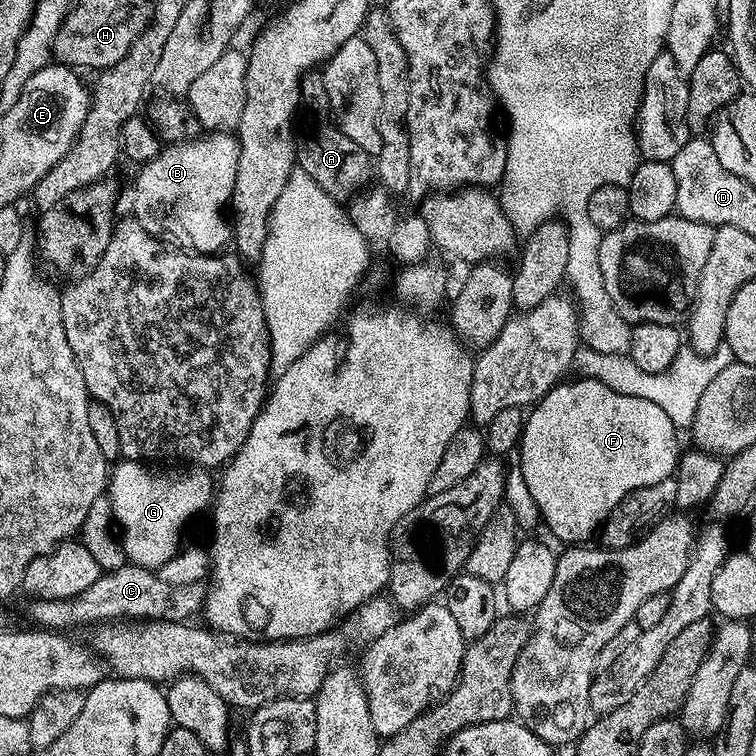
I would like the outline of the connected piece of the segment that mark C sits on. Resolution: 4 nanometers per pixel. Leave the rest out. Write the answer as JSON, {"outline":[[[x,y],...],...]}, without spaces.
{"outline":[[[125,562],[122,567],[118,567],[114,571],[103,571],[98,581],[94,582],[88,589],[82,590],[81,593],[76,594],[72,598],[62,599],[33,599],[28,612],[31,618],[46,630],[64,632],[72,630],[68,628],[74,628],[82,624],[93,624],[99,622],[108,622],[111,620],[120,620],[127,618],[130,620],[164,620],[164,621],[178,621],[185,623],[190,619],[193,619],[194,614],[199,615],[204,607],[205,598],[207,596],[207,585],[204,585],[196,580],[192,582],[186,582],[184,584],[178,584],[176,582],[170,582],[162,578],[155,569],[140,567],[137,564],[129,564]]]}

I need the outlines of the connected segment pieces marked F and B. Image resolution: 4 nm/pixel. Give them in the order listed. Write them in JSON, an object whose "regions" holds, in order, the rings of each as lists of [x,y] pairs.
{"regions":[[[[575,379],[557,384],[531,405],[524,417],[518,447],[524,488],[544,519],[541,520],[543,527],[554,530],[564,546],[580,546],[591,541],[588,539],[597,535],[604,521],[630,493],[642,486],[654,486],[654,482],[669,479],[682,455],[680,440],[676,437],[677,426],[670,422],[662,406],[646,402],[646,398],[618,394],[618,390],[610,390],[610,386],[597,380]]],[[[203,134],[181,144],[168,144],[161,147],[160,153],[154,159],[139,165],[140,173],[136,176],[136,185],[132,188],[132,212],[145,230],[160,234],[167,222],[168,216],[176,220],[180,232],[189,240],[191,247],[200,254],[220,254],[229,247],[232,238],[232,226],[226,215],[226,205],[232,199],[234,178],[238,174],[238,158],[240,157],[240,142],[232,134]]]]}

